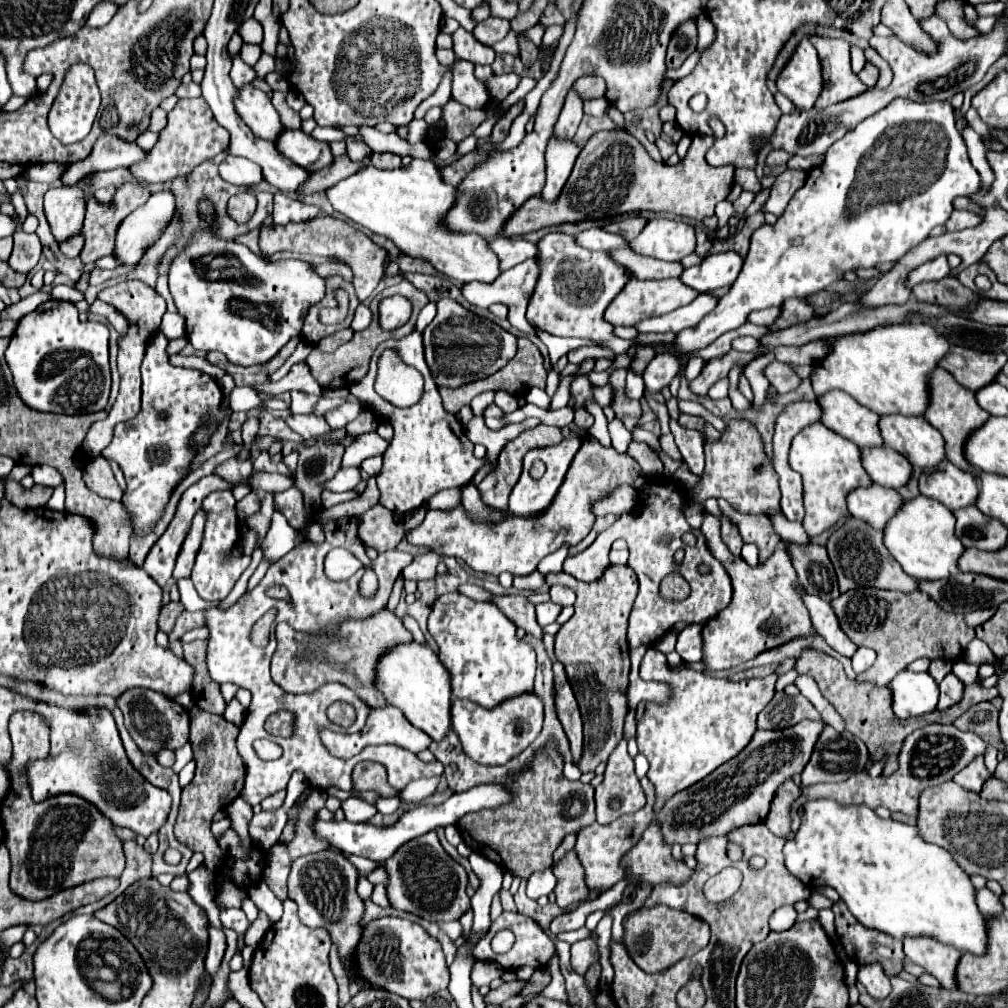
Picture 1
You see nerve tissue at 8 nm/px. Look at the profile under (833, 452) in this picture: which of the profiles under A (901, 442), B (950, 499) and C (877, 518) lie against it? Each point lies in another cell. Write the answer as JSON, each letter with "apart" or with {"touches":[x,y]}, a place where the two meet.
{"A":"apart","B":"apart","C":{"touches":[852,491]}}

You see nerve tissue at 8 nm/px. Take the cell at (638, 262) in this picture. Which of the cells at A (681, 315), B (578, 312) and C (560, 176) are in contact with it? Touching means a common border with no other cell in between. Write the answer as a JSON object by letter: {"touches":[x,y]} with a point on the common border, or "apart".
{"A":"apart","B":{"touches":[620,263]},"C":"apart"}

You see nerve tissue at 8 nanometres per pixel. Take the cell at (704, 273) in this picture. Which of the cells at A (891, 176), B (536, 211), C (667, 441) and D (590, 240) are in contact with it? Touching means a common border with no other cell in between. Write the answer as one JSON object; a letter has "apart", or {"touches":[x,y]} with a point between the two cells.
{"A":{"touches":[738,273]},"B":"apart","C":"apart","D":"apart"}

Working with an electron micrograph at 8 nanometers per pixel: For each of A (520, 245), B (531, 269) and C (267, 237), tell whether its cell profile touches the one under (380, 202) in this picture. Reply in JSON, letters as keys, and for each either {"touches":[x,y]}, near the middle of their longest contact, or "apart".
{"A":{"touches":[495,255]},"B":{"touches":[481,281]},"C":{"touches":[353,223]}}

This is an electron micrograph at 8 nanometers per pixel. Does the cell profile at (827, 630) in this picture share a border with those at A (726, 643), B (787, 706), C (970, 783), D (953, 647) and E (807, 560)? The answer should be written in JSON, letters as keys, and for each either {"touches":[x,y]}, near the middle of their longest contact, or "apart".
{"A":{"touches":[807,611]},"B":"apart","C":"apart","D":{"touches":[841,628]},"E":{"touches":[816,595]}}

